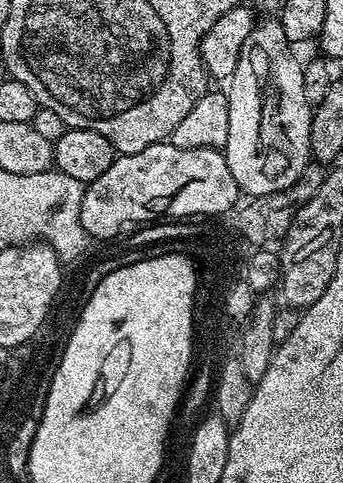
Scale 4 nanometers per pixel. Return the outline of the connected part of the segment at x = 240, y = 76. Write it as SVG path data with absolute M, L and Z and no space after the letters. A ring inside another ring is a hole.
M280 18L265 19L256 24L251 33L251 37L247 37L247 45L243 49L243 53L239 57L239 65L235 65L235 73L227 80L227 94L229 96L229 124L227 125L227 145L223 148L225 160L227 161L227 169L231 169L231 177L235 177L238 192L263 196L270 195L276 191L287 189L291 185L295 185L297 178L303 173L303 169L311 161L309 151L309 130L312 125L312 115L314 108L310 107L306 95L303 93L303 73L301 72L302 60L297 60L293 56L294 48L287 41L287 33L283 33L283 25Z

